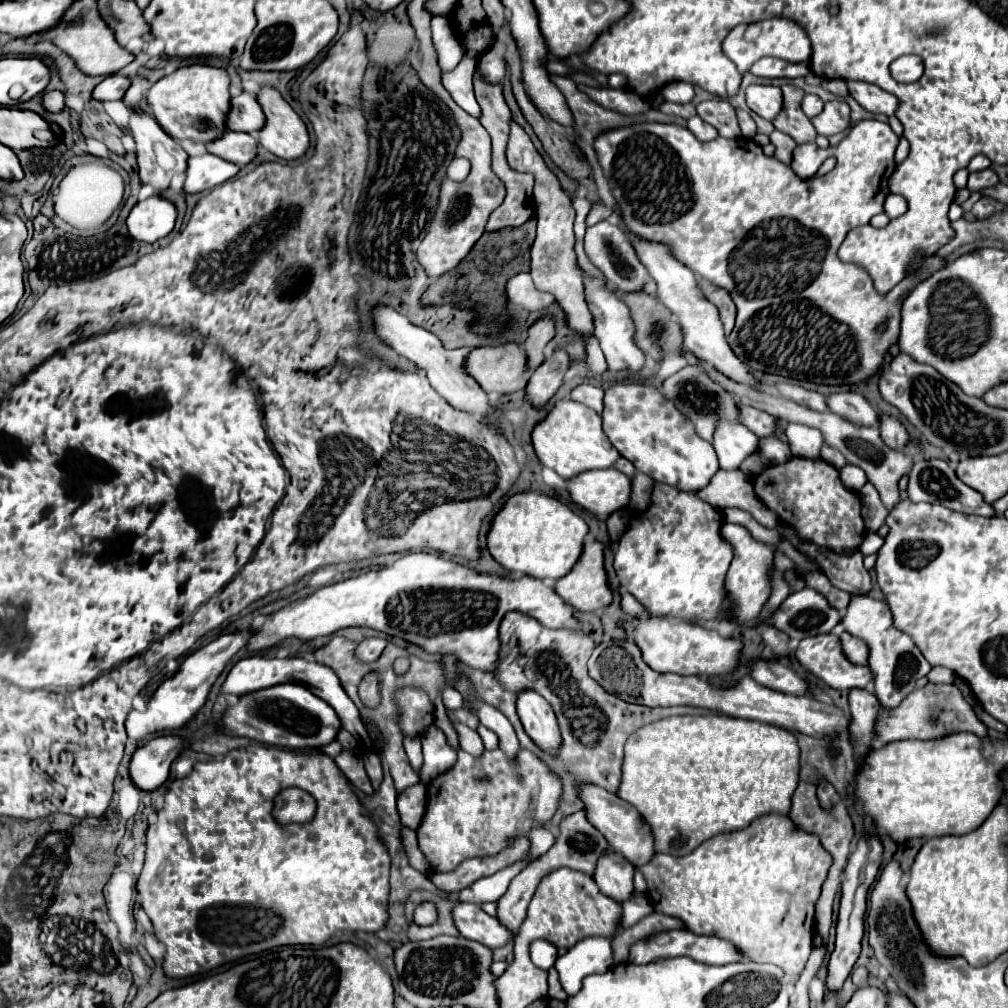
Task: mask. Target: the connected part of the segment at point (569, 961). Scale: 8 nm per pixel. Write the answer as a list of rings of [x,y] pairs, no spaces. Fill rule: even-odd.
[[[589,936],[577,942],[573,948],[569,948],[567,954],[559,956],[555,962],[561,986],[569,996],[581,990],[585,976],[603,974],[611,966],[613,966],[613,948],[611,938],[607,936]]]

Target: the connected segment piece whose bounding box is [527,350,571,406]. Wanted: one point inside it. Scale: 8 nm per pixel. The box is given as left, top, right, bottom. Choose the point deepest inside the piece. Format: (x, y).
(545, 381)

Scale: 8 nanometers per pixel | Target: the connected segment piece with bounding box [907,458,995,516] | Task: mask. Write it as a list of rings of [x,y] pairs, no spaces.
[[[931,458],[931,460],[917,460],[917,464],[911,468],[909,472],[909,486],[907,486],[907,494],[911,502],[929,502],[929,504],[941,504],[949,510],[955,512],[963,512],[963,514],[977,514],[977,516],[995,516],[991,504],[987,504],[983,500],[983,496],[969,488],[967,484],[963,484],[955,470],[939,458]]]

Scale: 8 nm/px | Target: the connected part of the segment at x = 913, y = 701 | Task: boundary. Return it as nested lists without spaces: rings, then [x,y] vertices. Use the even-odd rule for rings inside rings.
[[[927,684],[911,692],[901,706],[885,712],[879,712],[879,720],[875,724],[875,734],[883,742],[895,740],[933,740],[953,732],[973,732],[977,736],[987,736],[985,724],[975,716],[973,708],[967,704],[963,694],[955,684]]]

